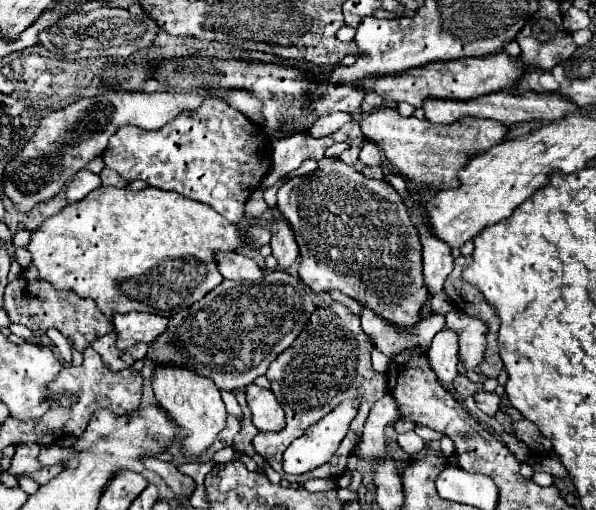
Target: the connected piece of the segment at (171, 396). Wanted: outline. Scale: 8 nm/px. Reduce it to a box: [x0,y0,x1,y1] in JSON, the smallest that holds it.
[153,365,225,457]

